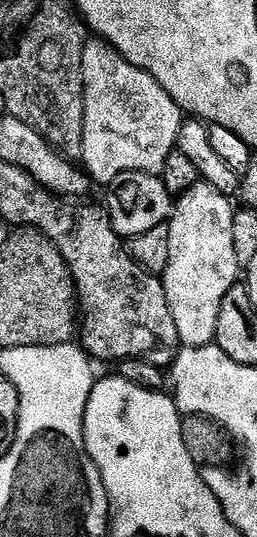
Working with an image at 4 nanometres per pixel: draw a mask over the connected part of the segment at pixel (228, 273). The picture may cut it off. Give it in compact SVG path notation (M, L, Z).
M199 183L191 187L191 191L180 194L176 198L167 222L171 239L171 259L167 271L163 274L167 303L171 303L171 315L175 319L175 327L179 327L179 339L184 348L203 348L214 344L219 327L219 307L223 303L223 295L238 284L239 266L235 259L235 246L231 240L231 223L235 212L234 202L223 196L215 187Z

